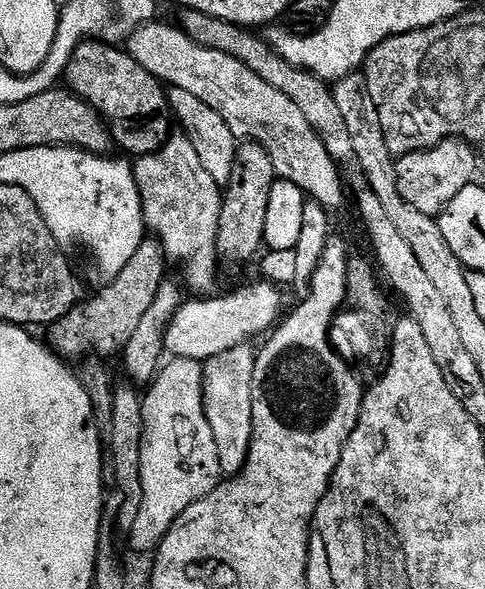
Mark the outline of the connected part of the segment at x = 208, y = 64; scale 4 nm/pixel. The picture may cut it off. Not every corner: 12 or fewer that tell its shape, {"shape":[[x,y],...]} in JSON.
{"shape":[[162,20],[125,49],[263,146],[328,212],[345,182],[305,112],[241,60]]}

